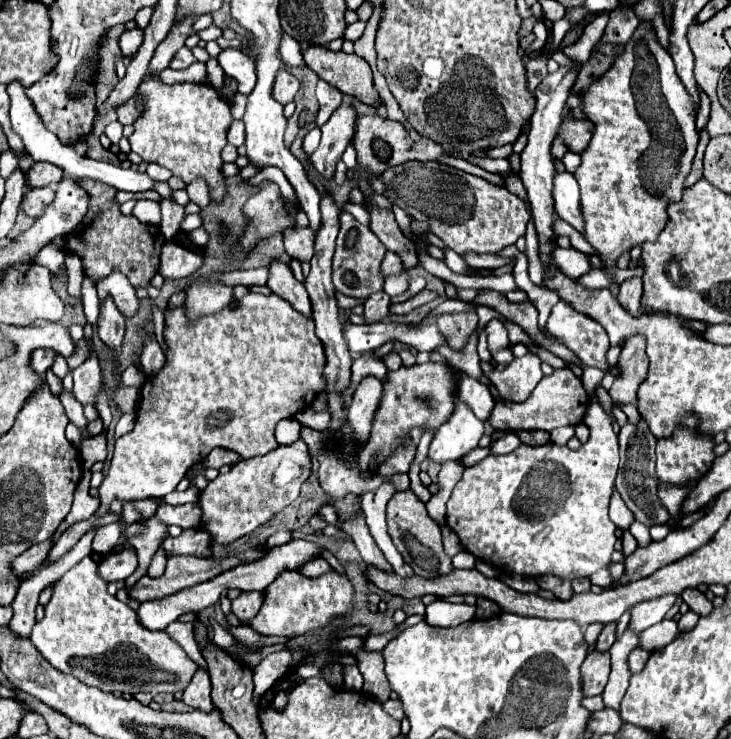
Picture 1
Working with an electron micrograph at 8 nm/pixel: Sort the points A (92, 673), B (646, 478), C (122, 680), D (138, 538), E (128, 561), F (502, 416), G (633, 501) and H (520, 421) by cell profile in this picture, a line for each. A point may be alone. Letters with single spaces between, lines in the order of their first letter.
A C
B G
D
E
F H

